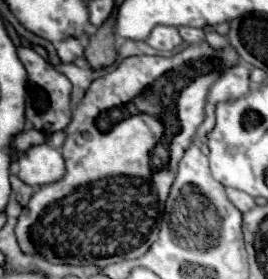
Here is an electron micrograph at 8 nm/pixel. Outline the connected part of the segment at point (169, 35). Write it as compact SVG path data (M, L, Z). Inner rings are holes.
M157 26L149 34L147 44L153 46L155 50L167 52L167 50L175 50L179 44L183 44L183 40L181 40L177 28L173 28L173 26Z

